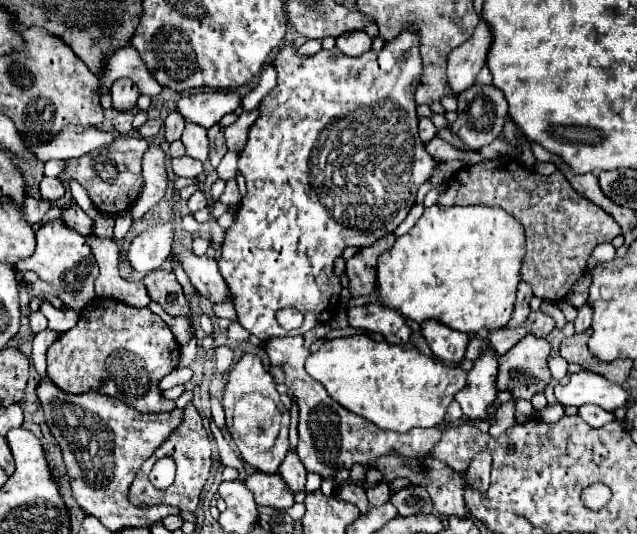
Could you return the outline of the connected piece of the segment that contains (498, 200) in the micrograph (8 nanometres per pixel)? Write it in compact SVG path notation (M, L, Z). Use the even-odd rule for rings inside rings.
M492 159L466 167L448 181L448 189L440 195L438 205L492 205L514 215L526 229L526 255L520 279L528 281L534 295L546 301L560 301L586 271L586 261L598 243L610 243L620 235L620 225L602 207L576 193L568 179L556 171L554 175L538 175L524 169L514 159Z

